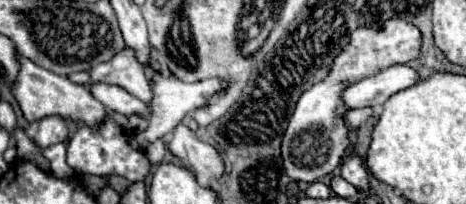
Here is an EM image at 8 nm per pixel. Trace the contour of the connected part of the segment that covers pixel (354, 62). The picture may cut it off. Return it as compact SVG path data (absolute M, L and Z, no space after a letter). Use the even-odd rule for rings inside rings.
M398 17L380 21L378 25L360 25L356 31L352 31L348 45L342 47L342 51L334 57L328 75L304 91L296 103L282 139L282 159L286 173L296 181L306 183L314 183L330 175L344 161L350 147L350 129L344 121L348 107L342 101L342 91L366 77L380 73L382 69L388 69L390 65L416 59L420 55L420 47L422 33L418 27Z

